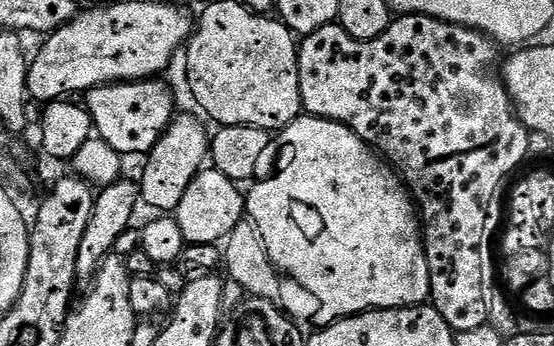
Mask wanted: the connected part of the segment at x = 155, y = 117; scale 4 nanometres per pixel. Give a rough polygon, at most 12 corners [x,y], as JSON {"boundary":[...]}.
{"boundary":[[164,79],[87,93],[96,135],[148,154],[175,115]]}

